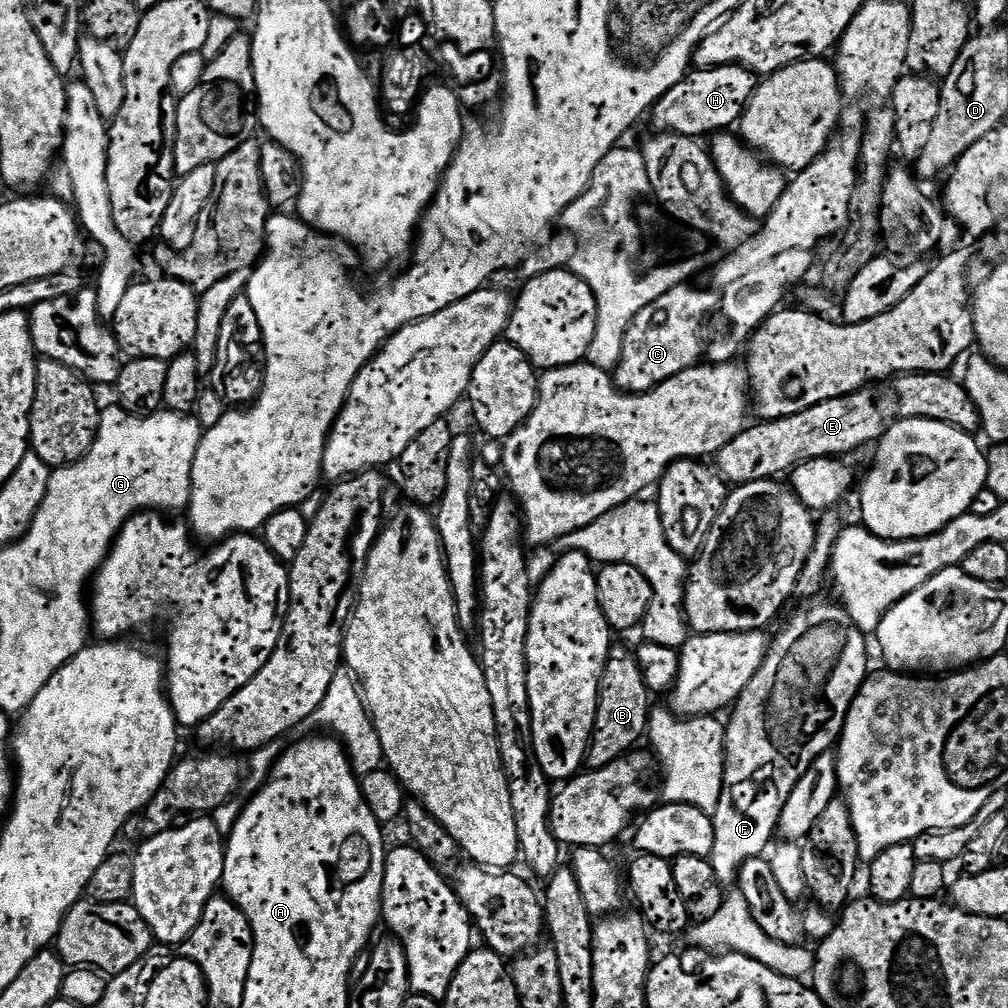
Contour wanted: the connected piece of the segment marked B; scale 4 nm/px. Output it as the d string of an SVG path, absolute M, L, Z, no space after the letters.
M613 643L604 662L604 674L600 677L600 695L596 702L596 724L592 728L592 738L588 742L586 764L595 770L606 767L610 762L627 756L649 731L648 699L650 693L644 681L644 674L636 660L636 653L630 647Z

